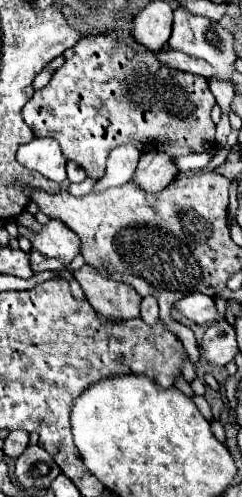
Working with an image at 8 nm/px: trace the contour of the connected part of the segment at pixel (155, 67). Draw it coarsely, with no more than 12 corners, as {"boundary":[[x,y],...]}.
{"boundary":[[85,36],[23,106],[101,178],[121,144],[215,146],[203,76]]}

